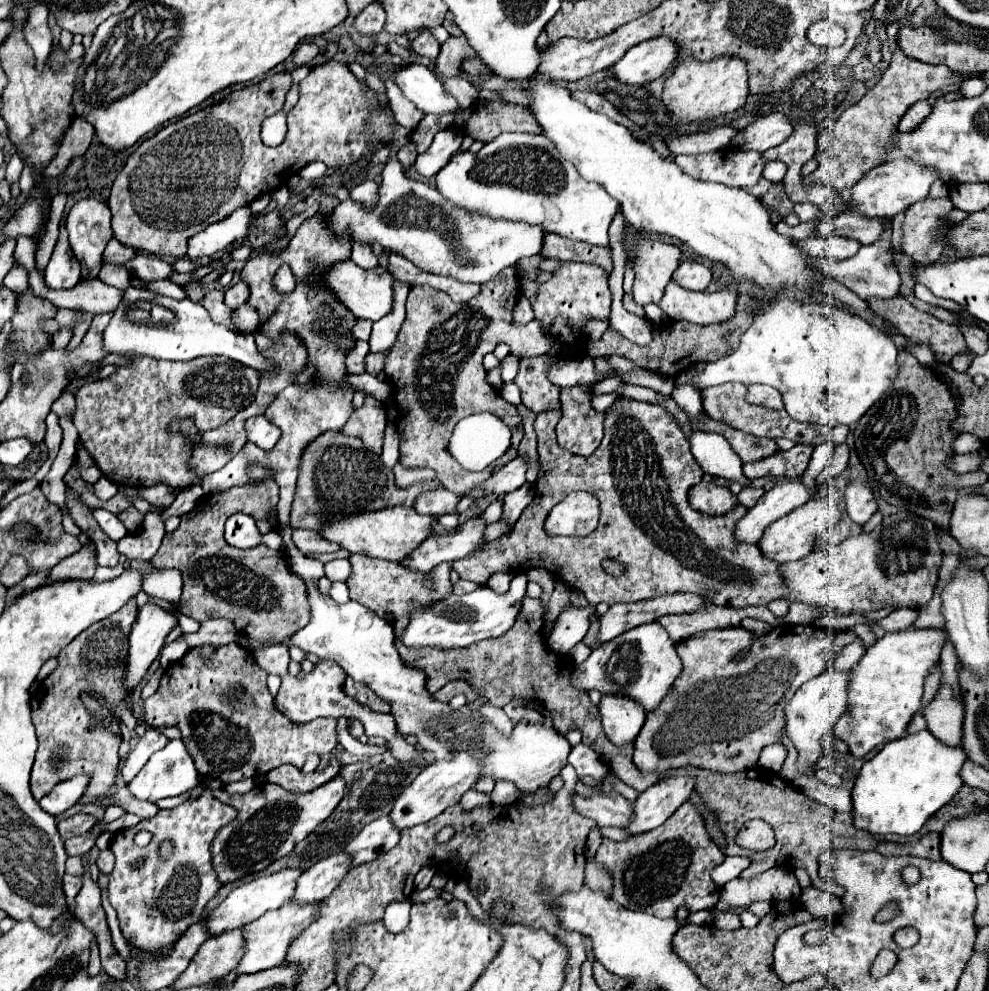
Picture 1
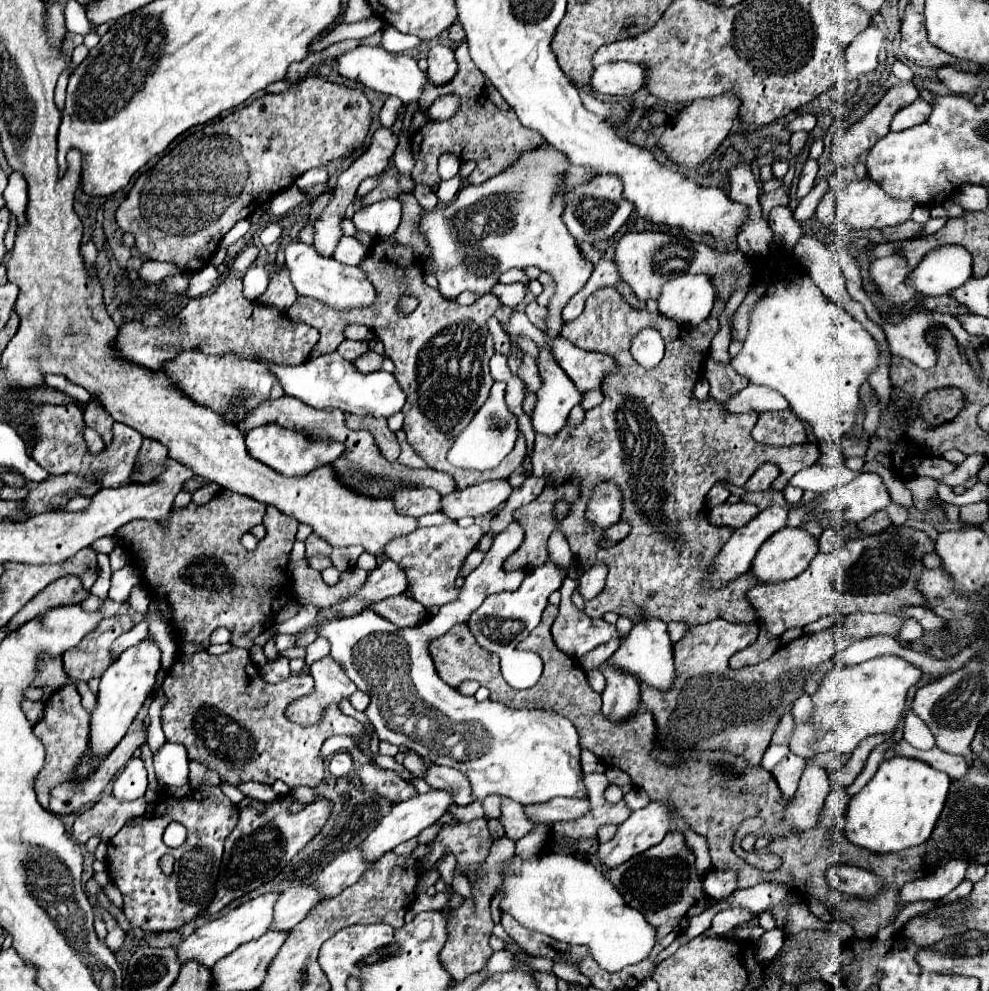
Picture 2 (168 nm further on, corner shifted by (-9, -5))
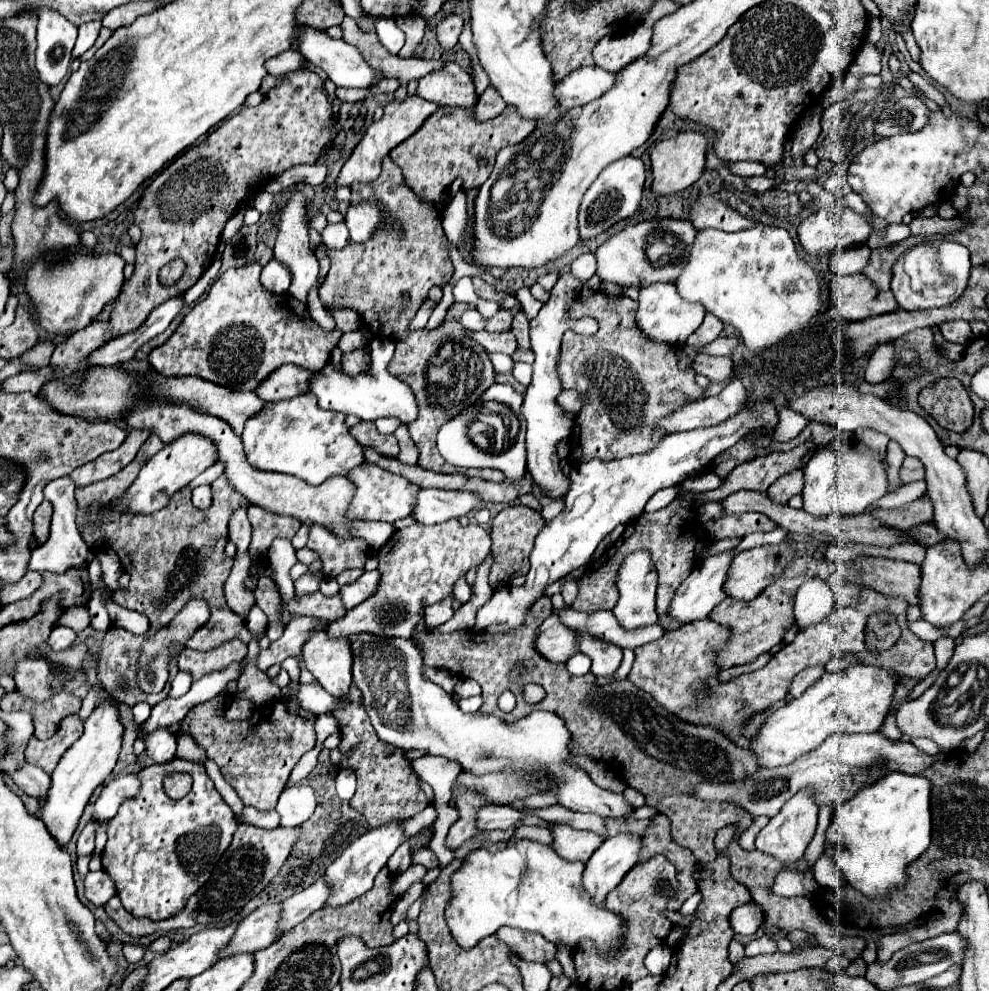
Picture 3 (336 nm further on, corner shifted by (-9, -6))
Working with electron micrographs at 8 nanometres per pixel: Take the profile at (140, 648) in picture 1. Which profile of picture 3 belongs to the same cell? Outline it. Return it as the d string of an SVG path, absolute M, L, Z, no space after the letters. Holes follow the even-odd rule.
M107 695L93 709L93 713L85 721L85 733L79 737L79 741L75 745L71 745L63 753L59 765L55 767L55 771L51 775L53 783L51 783L49 795L47 795L45 803L41 805L41 809L35 813L37 817L43 819L49 833L55 839L59 839L61 845L69 843L89 797L109 777L109 773L113 771L113 767L117 763L117 755L121 751L121 741L123 741L123 721L121 721L117 705L119 705L119 701L113 699L113 695Z

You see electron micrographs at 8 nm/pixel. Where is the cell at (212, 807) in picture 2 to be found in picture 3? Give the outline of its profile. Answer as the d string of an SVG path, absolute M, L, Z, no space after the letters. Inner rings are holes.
M173 759L173 763L167 763L165 767L149 765L141 769L139 779L141 791L137 799L125 801L109 821L109 839L101 853L101 861L103 869L117 885L121 903L125 897L123 907L131 915L163 921L177 915L185 907L187 899L207 883L215 863L231 843L237 819L213 787L203 765ZM173 773L193 775L193 789L179 801L167 797L163 789L163 779ZM139 829L199 829L199 833L139 833Z

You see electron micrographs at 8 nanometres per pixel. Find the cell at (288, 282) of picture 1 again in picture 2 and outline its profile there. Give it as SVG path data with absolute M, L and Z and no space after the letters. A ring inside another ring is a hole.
M283 266L281 272L277 276L273 276L269 280L269 288L263 296L257 298L263 304L275 306L281 312L287 312L289 306L293 306L293 302L297 300L297 292L293 290L293 284L289 282L289 270Z

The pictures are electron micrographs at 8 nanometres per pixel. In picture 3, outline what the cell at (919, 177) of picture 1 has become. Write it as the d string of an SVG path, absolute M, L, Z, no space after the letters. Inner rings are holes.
M837 201L833 203L831 207L825 207L825 209L819 209L815 211L811 217L807 217L799 229L797 229L797 237L799 237L799 243L805 247L805 251L809 255L823 255L823 253L829 253L833 249L847 249L851 245L857 245L857 243L865 243L871 235L871 223L865 215L853 211L851 207L847 207L845 203Z

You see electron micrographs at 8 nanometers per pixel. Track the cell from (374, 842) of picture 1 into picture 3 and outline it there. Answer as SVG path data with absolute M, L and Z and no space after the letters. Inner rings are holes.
M321 875L313 885L299 891L297 895L283 901L283 919L281 919L281 931L289 931L303 919L307 919L309 913L325 907L327 899L333 895L331 885L325 881L325 875Z

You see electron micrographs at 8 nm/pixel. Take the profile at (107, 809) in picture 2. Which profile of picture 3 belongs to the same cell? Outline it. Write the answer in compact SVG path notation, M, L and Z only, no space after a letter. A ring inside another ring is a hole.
M89 821L77 839L77 855L91 855L95 849L95 829L97 821Z

